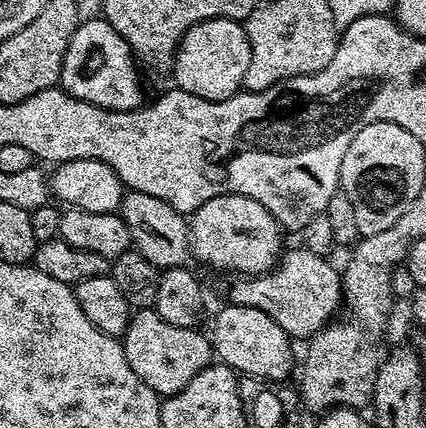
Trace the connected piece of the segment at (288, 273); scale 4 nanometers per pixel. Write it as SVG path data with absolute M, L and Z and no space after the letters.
M305 247L297 248L287 248L281 254L278 264L266 273L242 275L231 280L234 282L230 285L228 301L229 304L239 305L240 307L256 307L260 311L264 311L264 315L272 315L272 319L276 319L276 323L280 323L280 327L284 327L284 331L291 339L298 339L298 337L309 339L335 320L334 312L340 309L344 301L342 279L339 270L337 268L334 270L329 265L331 262L327 258L316 255Z

